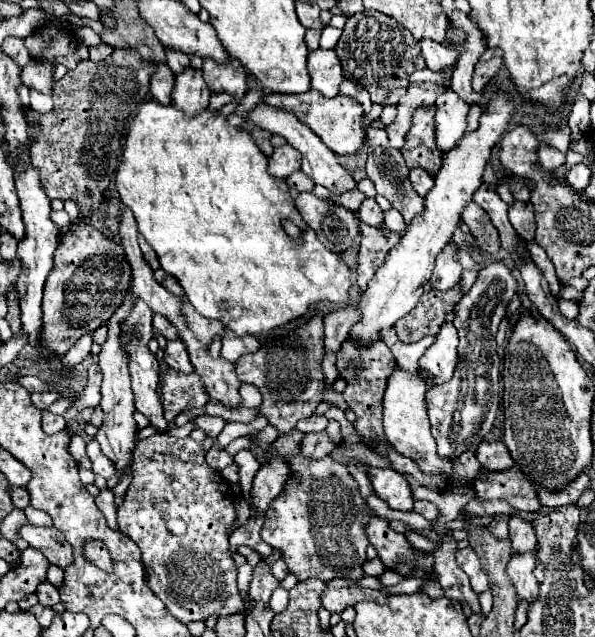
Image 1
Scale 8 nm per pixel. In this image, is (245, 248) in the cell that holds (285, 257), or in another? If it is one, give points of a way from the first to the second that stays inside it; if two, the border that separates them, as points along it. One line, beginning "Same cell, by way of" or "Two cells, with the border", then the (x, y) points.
Same cell, by way of (265, 256)

